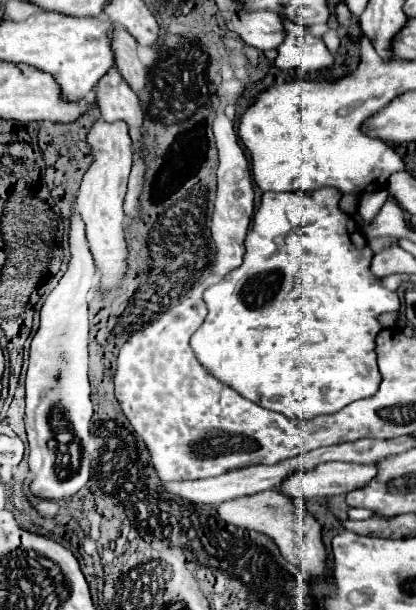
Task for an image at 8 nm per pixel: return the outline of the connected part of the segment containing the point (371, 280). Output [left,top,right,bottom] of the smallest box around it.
[190,189,400,419]

